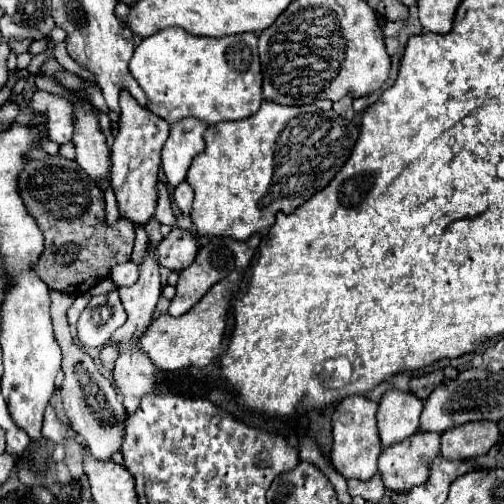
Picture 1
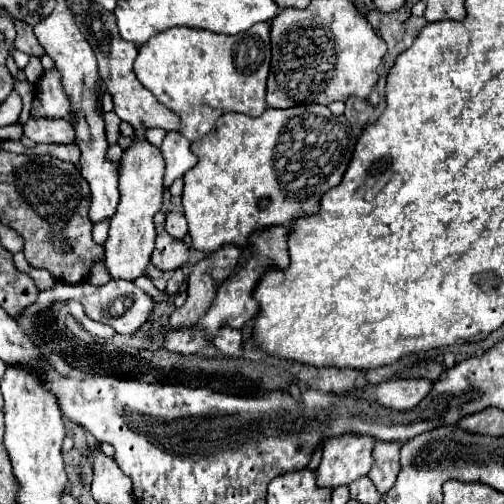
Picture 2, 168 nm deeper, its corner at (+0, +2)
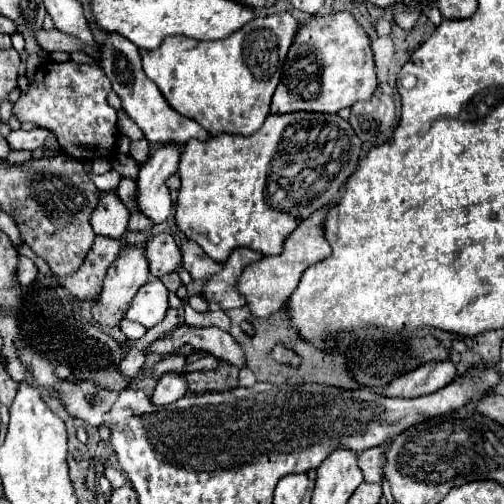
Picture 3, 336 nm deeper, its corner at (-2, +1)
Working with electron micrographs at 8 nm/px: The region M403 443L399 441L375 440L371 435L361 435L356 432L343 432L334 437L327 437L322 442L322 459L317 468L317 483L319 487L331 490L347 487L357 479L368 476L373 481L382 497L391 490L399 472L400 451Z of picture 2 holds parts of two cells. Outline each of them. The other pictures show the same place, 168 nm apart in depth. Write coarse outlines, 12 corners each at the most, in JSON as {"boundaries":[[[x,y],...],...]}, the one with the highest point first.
{"boundaries":[[[373,436],[324,439],[319,487],[347,487],[368,476]],[[376,440],[368,477],[382,497],[399,472],[399,441]]]}

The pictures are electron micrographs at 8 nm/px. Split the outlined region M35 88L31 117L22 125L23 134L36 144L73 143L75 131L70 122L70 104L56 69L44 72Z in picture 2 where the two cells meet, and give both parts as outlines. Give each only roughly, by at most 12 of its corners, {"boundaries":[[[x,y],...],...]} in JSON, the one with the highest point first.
{"boundaries":[[[56,69],[35,85],[31,114],[72,120]],[[31,114],[23,134],[36,144],[70,144],[70,120]]]}

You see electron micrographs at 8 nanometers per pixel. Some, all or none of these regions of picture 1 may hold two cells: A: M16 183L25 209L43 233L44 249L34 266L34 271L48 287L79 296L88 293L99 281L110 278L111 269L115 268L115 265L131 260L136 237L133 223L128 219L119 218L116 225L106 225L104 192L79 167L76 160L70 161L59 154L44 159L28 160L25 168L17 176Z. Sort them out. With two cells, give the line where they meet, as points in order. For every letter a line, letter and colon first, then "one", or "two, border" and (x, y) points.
A: one

